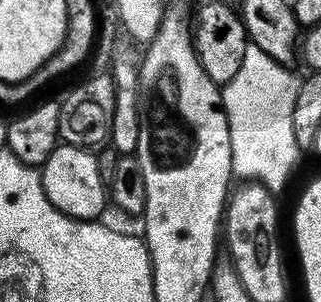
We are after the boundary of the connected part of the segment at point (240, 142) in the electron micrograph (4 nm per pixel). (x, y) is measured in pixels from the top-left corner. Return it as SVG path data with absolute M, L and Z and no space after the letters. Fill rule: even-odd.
M249 45L245 49L245 61L241 61L241 69L237 69L237 77L221 87L221 106L227 113L234 174L244 175L244 180L262 183L268 189L276 189L286 181L301 154L293 129L293 105L300 80L295 79L291 69L259 47Z

